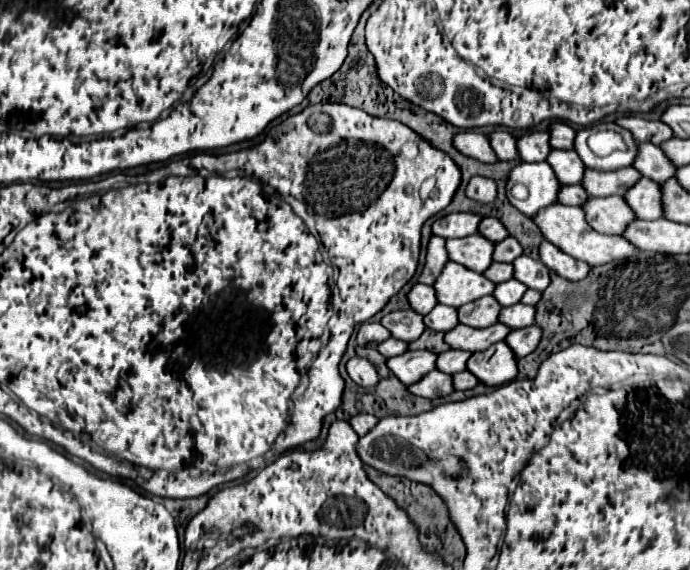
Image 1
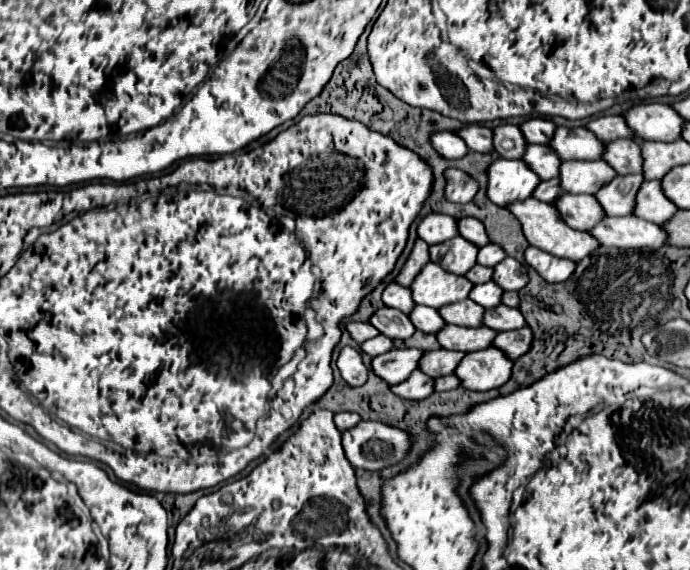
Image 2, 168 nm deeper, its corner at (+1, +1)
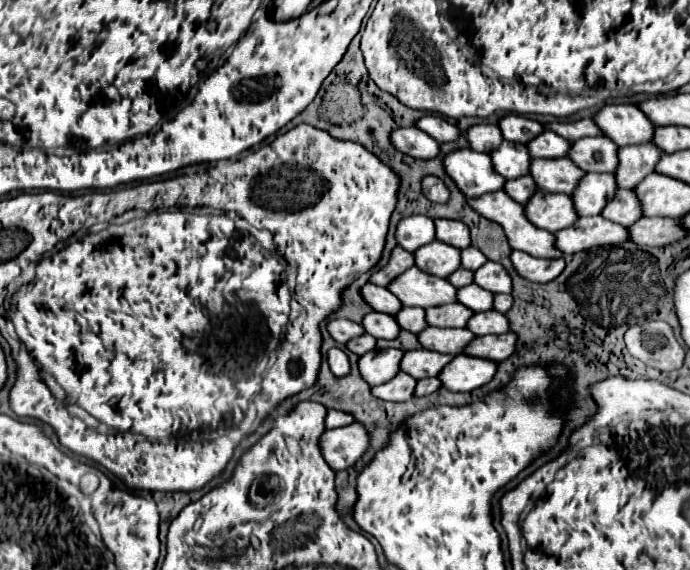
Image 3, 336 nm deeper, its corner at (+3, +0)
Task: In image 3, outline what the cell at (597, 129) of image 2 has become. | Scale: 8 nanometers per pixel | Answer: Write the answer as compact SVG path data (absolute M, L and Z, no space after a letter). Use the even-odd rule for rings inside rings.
M580 119L580 121L572 121L572 123L562 123L562 121L554 121L548 123L546 129L556 131L558 135L562 135L568 141L578 141L584 137L598 137L604 135L600 131L600 127L596 123L592 123L592 119Z

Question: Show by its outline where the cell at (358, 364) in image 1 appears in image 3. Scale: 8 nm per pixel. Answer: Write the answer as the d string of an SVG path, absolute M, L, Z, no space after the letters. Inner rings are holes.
M334 347L334 349L328 351L328 363L330 363L330 369L332 369L332 373L336 377L342 377L342 375L348 375L350 373L350 359L338 347Z

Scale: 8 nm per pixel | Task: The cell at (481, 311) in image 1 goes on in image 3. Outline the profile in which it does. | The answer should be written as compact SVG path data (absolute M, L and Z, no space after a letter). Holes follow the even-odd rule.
M448 303L444 307L426 309L426 319L432 327L466 327L472 315L474 311L470 311L462 303Z

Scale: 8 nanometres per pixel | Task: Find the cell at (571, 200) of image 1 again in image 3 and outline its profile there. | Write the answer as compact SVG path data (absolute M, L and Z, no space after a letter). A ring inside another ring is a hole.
M526 175L524 179L508 181L506 187L504 187L504 191L506 191L512 199L516 199L518 203L524 205L524 201L528 201L528 199L538 191L538 185L536 185L536 181L534 181L532 177Z

